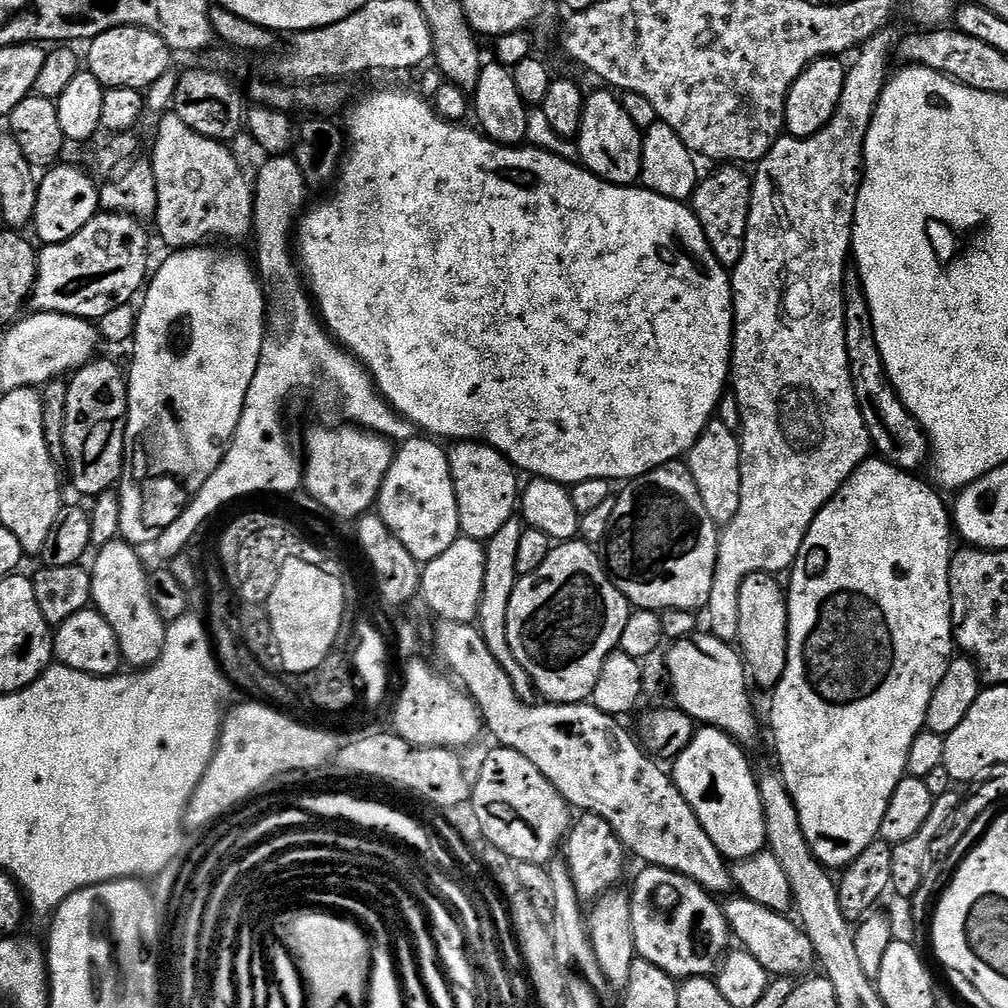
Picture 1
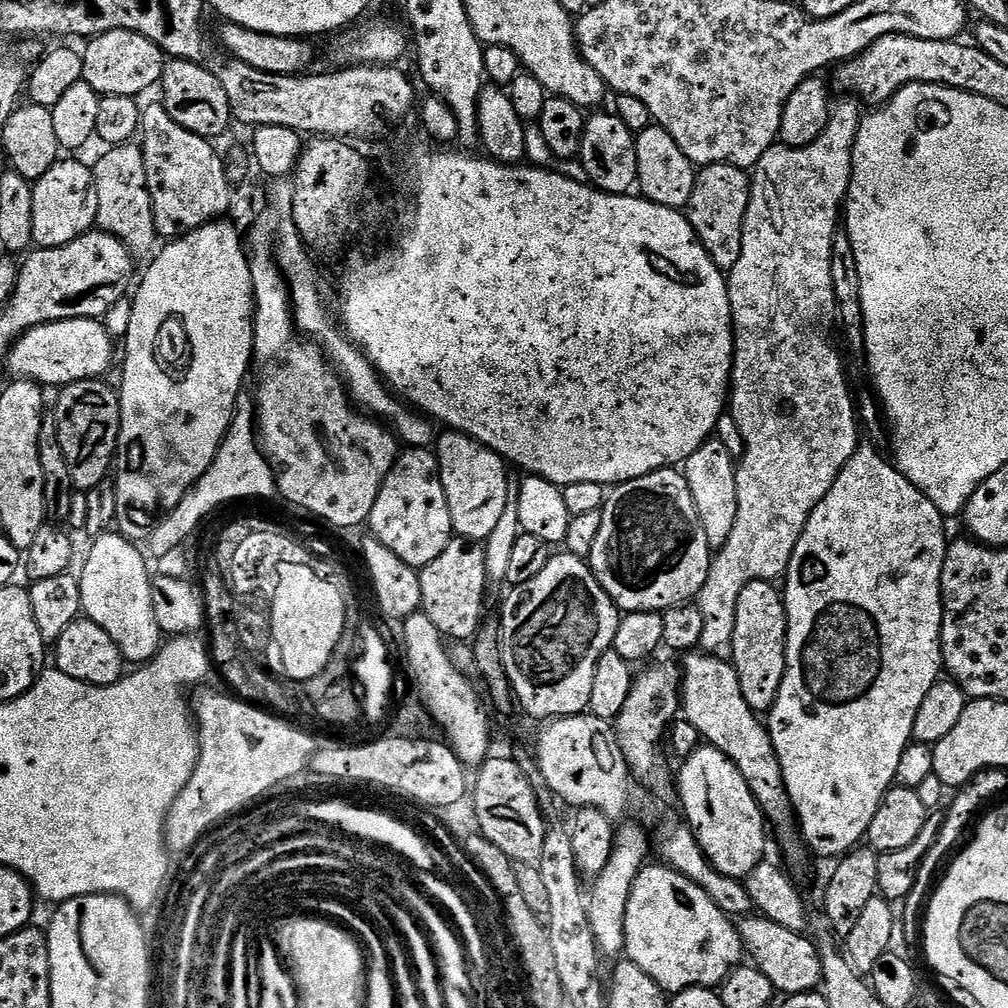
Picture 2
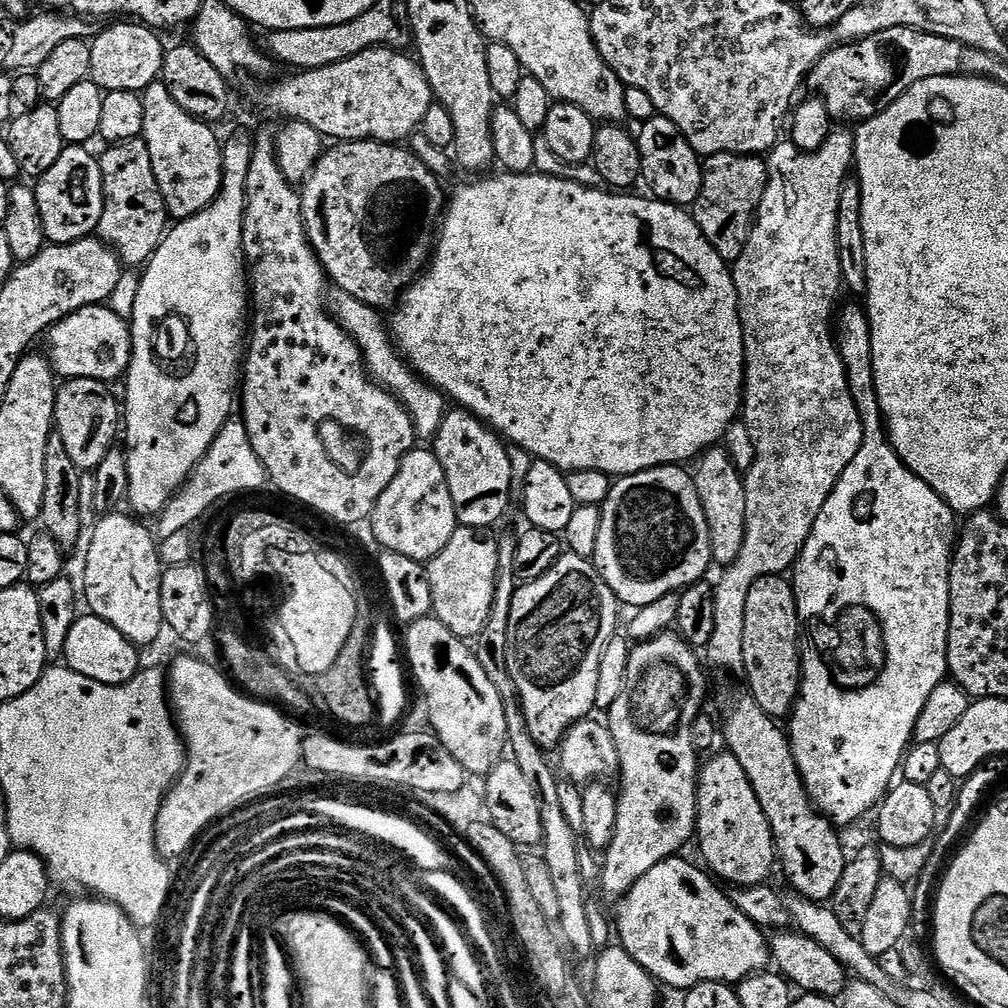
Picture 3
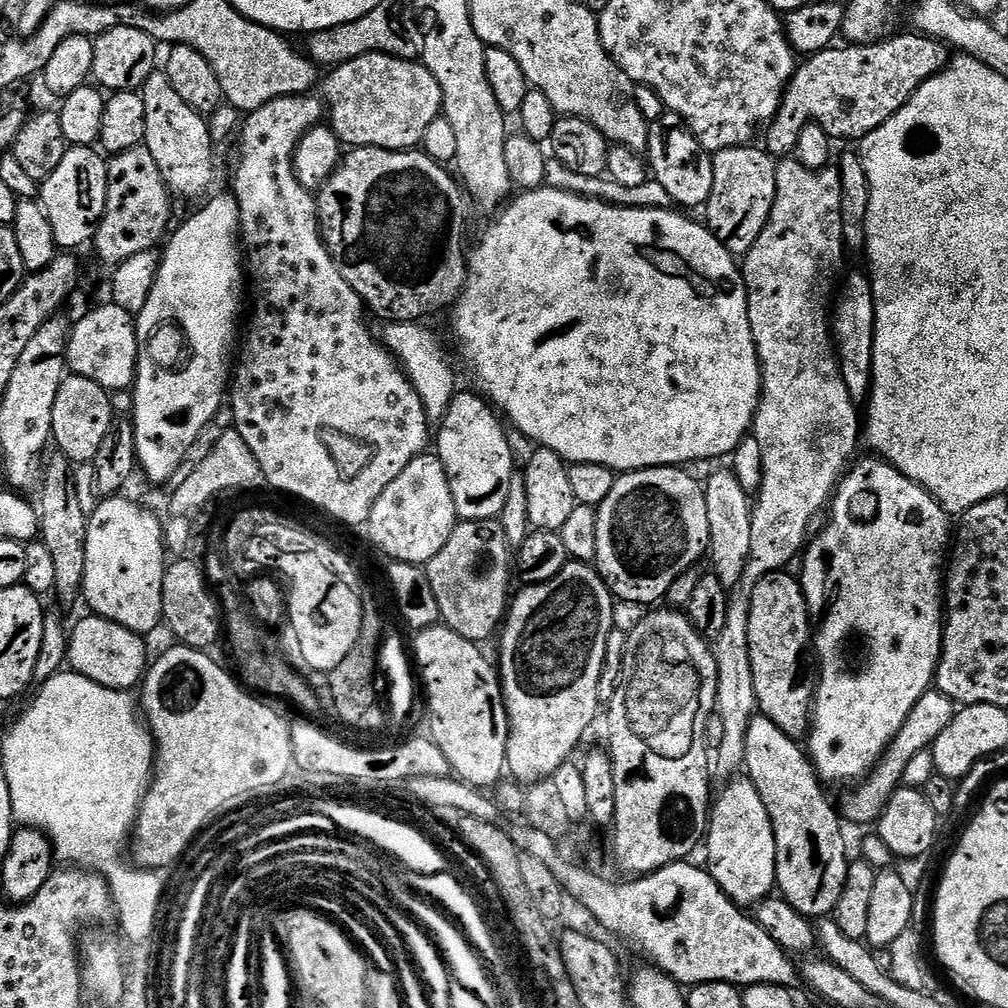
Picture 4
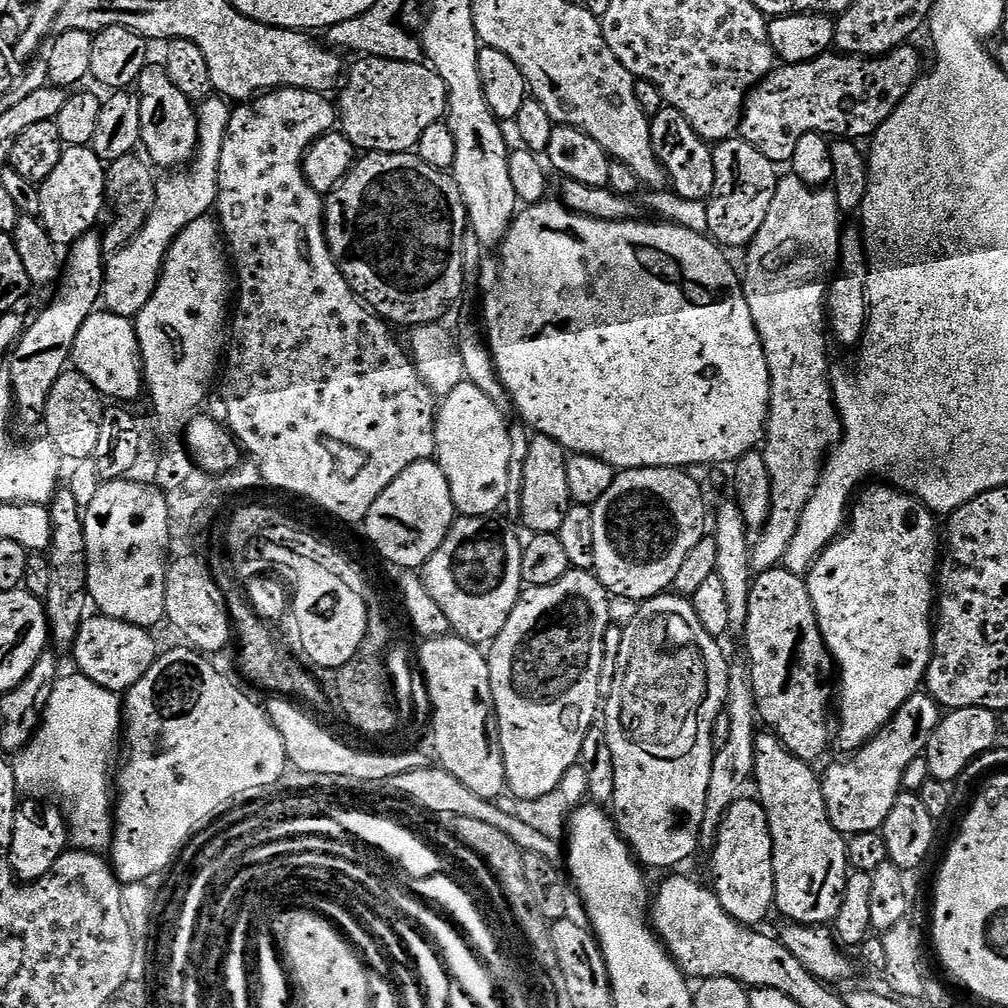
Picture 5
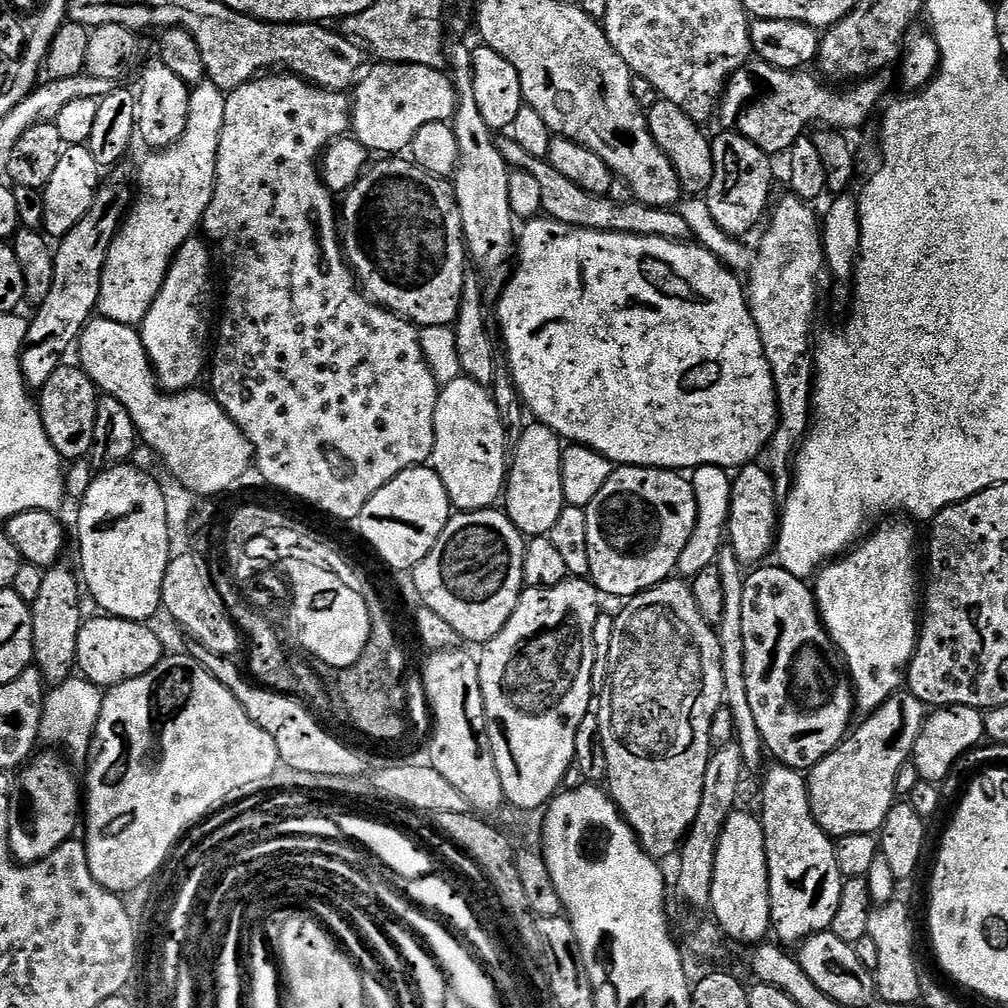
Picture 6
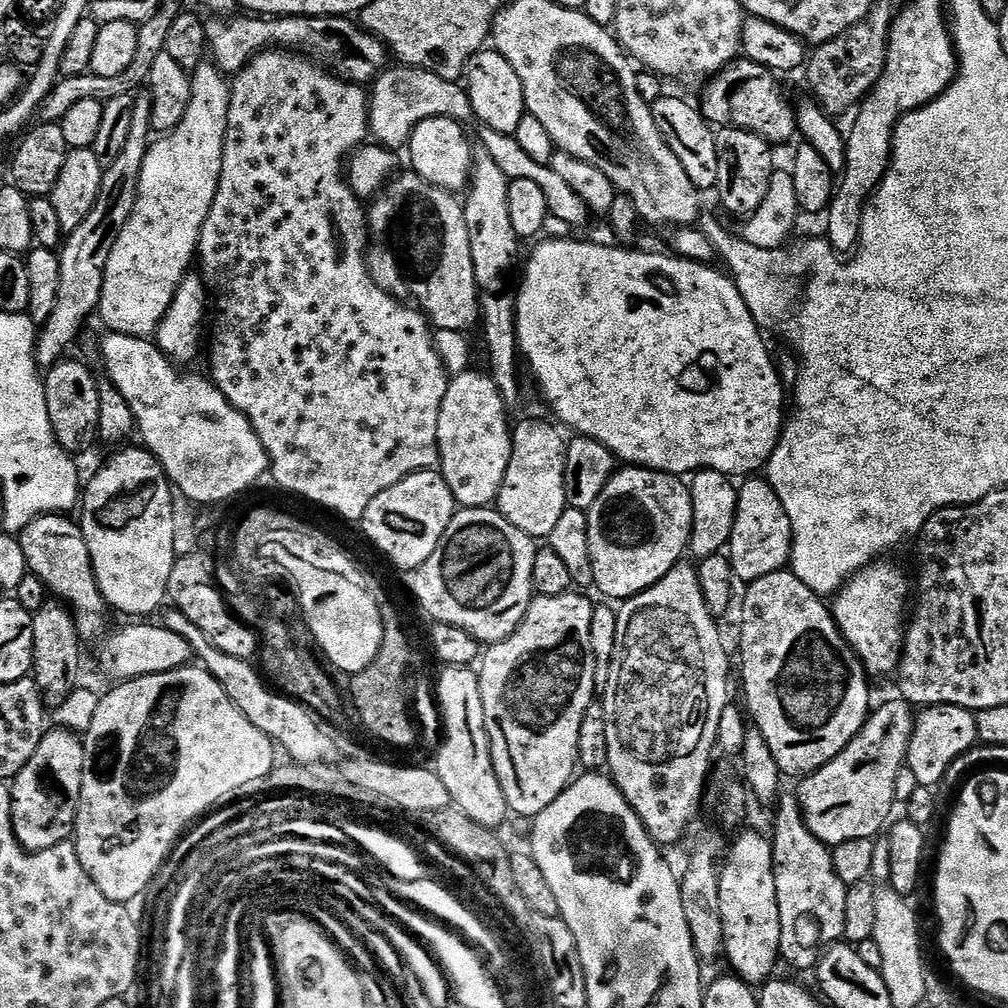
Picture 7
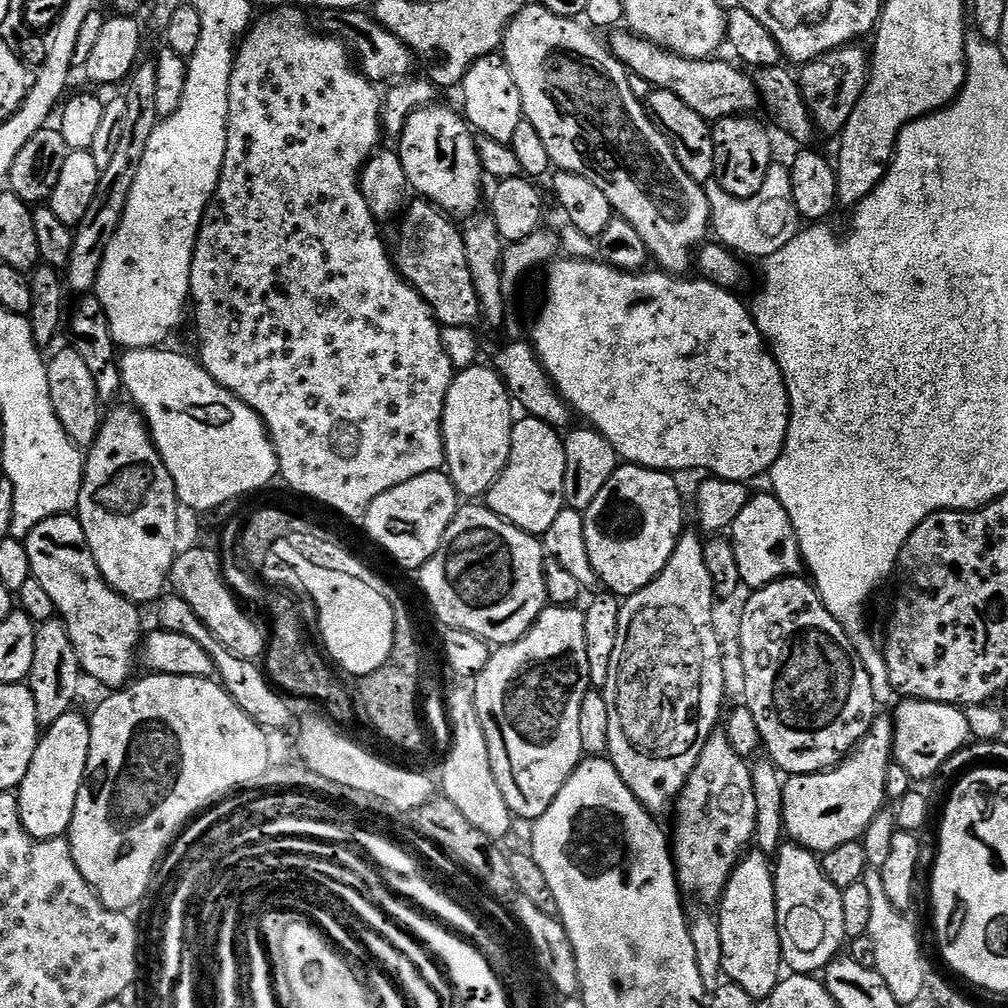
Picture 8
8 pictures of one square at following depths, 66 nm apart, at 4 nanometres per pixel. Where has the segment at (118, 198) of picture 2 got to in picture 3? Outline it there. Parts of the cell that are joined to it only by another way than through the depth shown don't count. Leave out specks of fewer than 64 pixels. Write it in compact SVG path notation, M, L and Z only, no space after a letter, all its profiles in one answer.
M137 138L106 150L98 158L103 176L104 206L96 234L125 265L142 266L156 252L168 228L168 211L154 178L149 147L142 138Z

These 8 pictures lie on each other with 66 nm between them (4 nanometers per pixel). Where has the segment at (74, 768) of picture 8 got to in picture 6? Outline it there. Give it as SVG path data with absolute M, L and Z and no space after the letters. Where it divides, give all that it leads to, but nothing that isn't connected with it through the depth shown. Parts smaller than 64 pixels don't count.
M52 754L35 760L23 769L24 825L12 829L12 855L21 864L36 864L54 854L58 846L77 835L76 827L82 824L82 784L76 781L71 766Z

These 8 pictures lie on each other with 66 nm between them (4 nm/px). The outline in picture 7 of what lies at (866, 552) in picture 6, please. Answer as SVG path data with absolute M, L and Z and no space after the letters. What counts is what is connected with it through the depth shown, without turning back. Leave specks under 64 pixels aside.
M888 562L869 564L856 573L840 589L834 600L836 605L833 603L830 608L832 615L836 617L840 633L860 657L864 671L872 678L888 676L891 672L893 675L899 669L904 655L906 613L910 608L908 580L904 577L903 570L896 564L884 563Z

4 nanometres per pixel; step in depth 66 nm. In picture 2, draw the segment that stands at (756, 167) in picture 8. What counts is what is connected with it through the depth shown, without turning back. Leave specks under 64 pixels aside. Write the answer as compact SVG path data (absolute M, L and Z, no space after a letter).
M716 176L713 180L699 181L692 195L690 219L710 258L722 270L730 270L738 262L744 237L744 222L748 214L750 188L739 184L732 176Z

